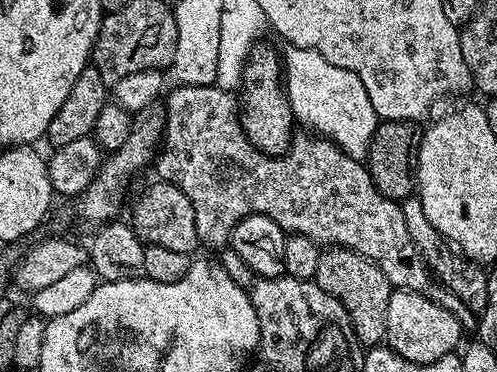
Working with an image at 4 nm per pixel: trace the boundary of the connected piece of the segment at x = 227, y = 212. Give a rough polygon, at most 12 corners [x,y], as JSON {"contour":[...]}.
{"contour":[[175,85],[157,177],[222,248],[263,214],[372,260],[391,287],[475,311],[404,212],[325,136],[265,154],[229,89]]}

